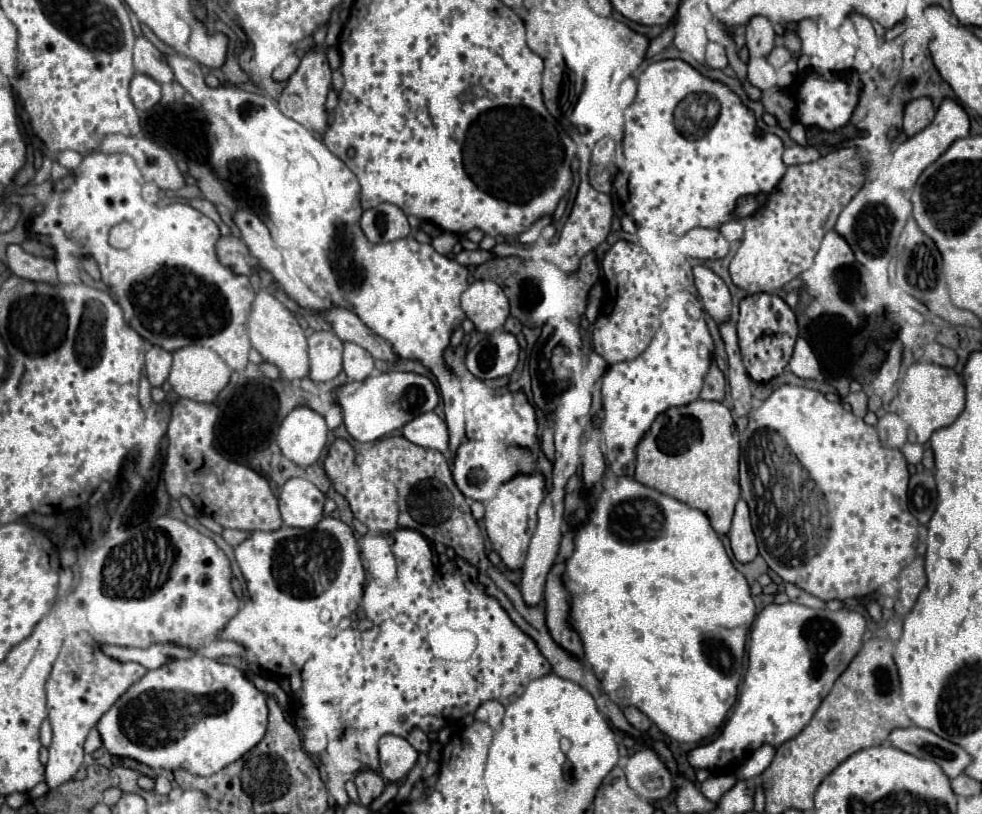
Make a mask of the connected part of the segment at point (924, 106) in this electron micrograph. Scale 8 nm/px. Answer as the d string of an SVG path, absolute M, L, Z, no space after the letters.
M919 97L905 105L905 117L903 117L903 131L911 137L919 131L923 131L935 117L933 101L931 97Z

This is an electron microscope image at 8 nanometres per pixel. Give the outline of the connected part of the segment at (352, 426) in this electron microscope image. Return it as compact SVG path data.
M403 371L377 373L367 377L365 381L343 383L333 389L331 397L343 411L343 423L349 435L359 443L371 443L397 433L407 421L415 419L421 413L433 411L439 403L439 395L431 379Z

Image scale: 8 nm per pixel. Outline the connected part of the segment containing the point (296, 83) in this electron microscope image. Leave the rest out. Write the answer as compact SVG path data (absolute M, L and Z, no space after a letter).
M315 47L315 51L309 51L303 59L299 69L289 77L281 97L279 97L279 109L283 115L295 119L297 123L301 123L305 129L309 131L317 131L323 133L327 129L327 109L325 109L325 101L327 101L327 93L331 87L331 69L327 63L327 55L323 49Z

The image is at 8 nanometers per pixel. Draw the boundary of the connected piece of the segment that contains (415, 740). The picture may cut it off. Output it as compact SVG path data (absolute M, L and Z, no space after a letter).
M413 729L407 737L407 741L419 751L419 753L429 753L429 739L421 729Z

